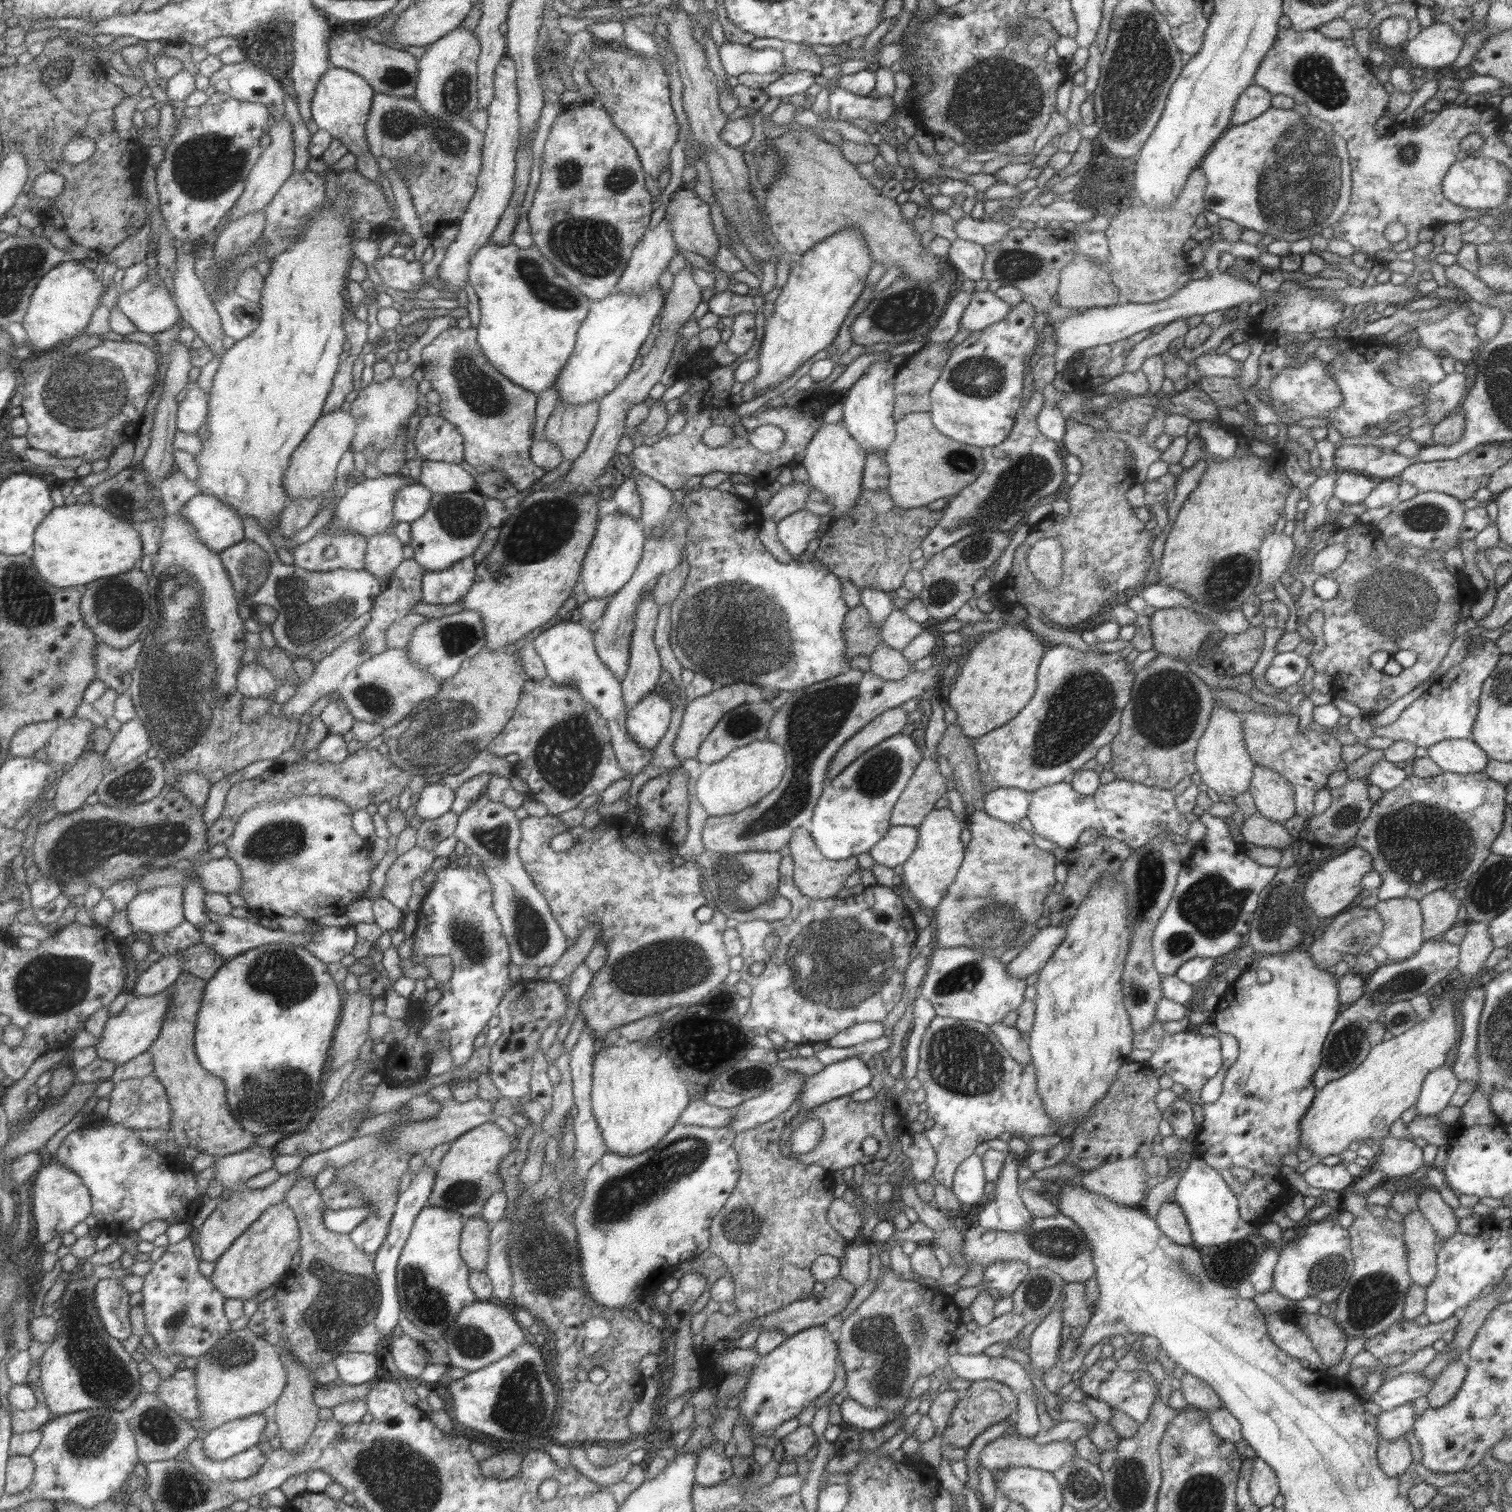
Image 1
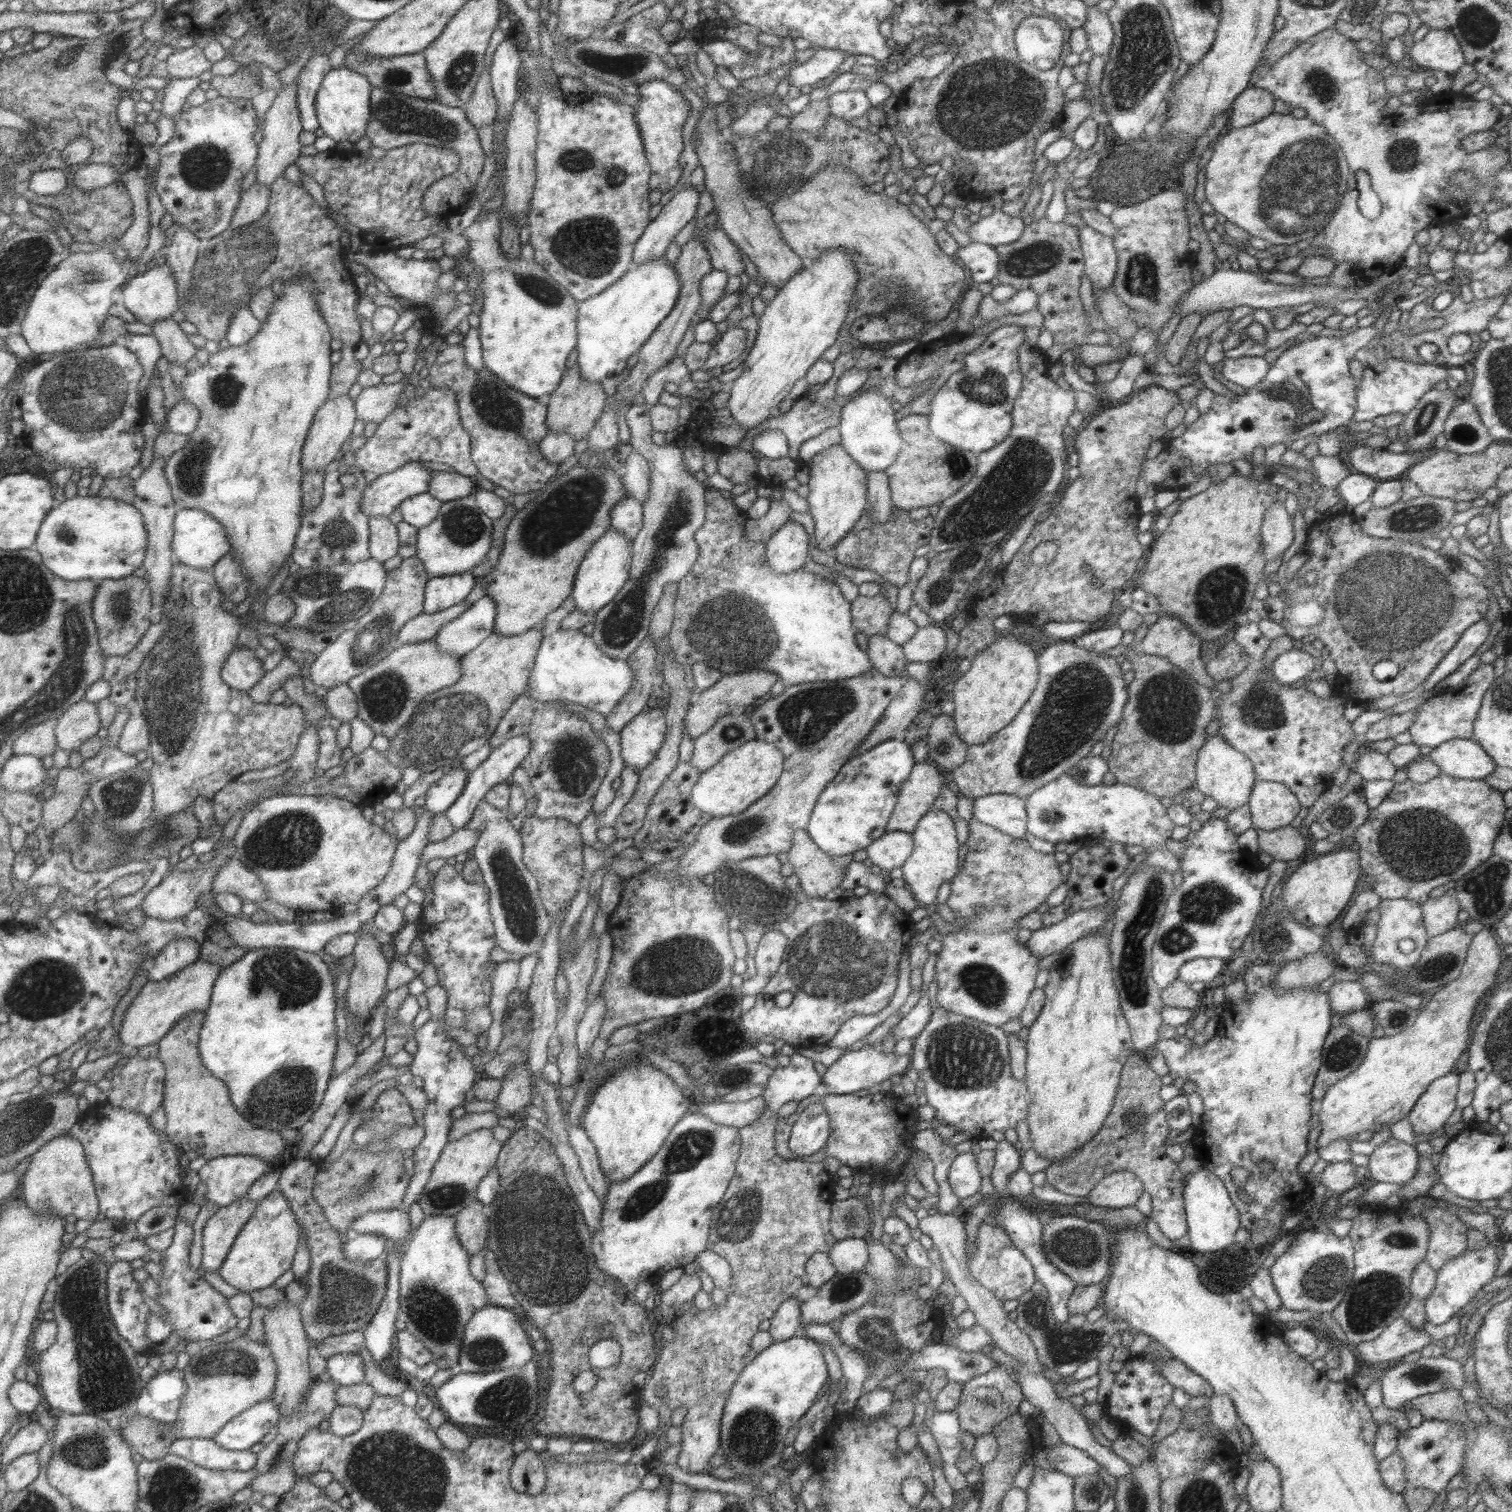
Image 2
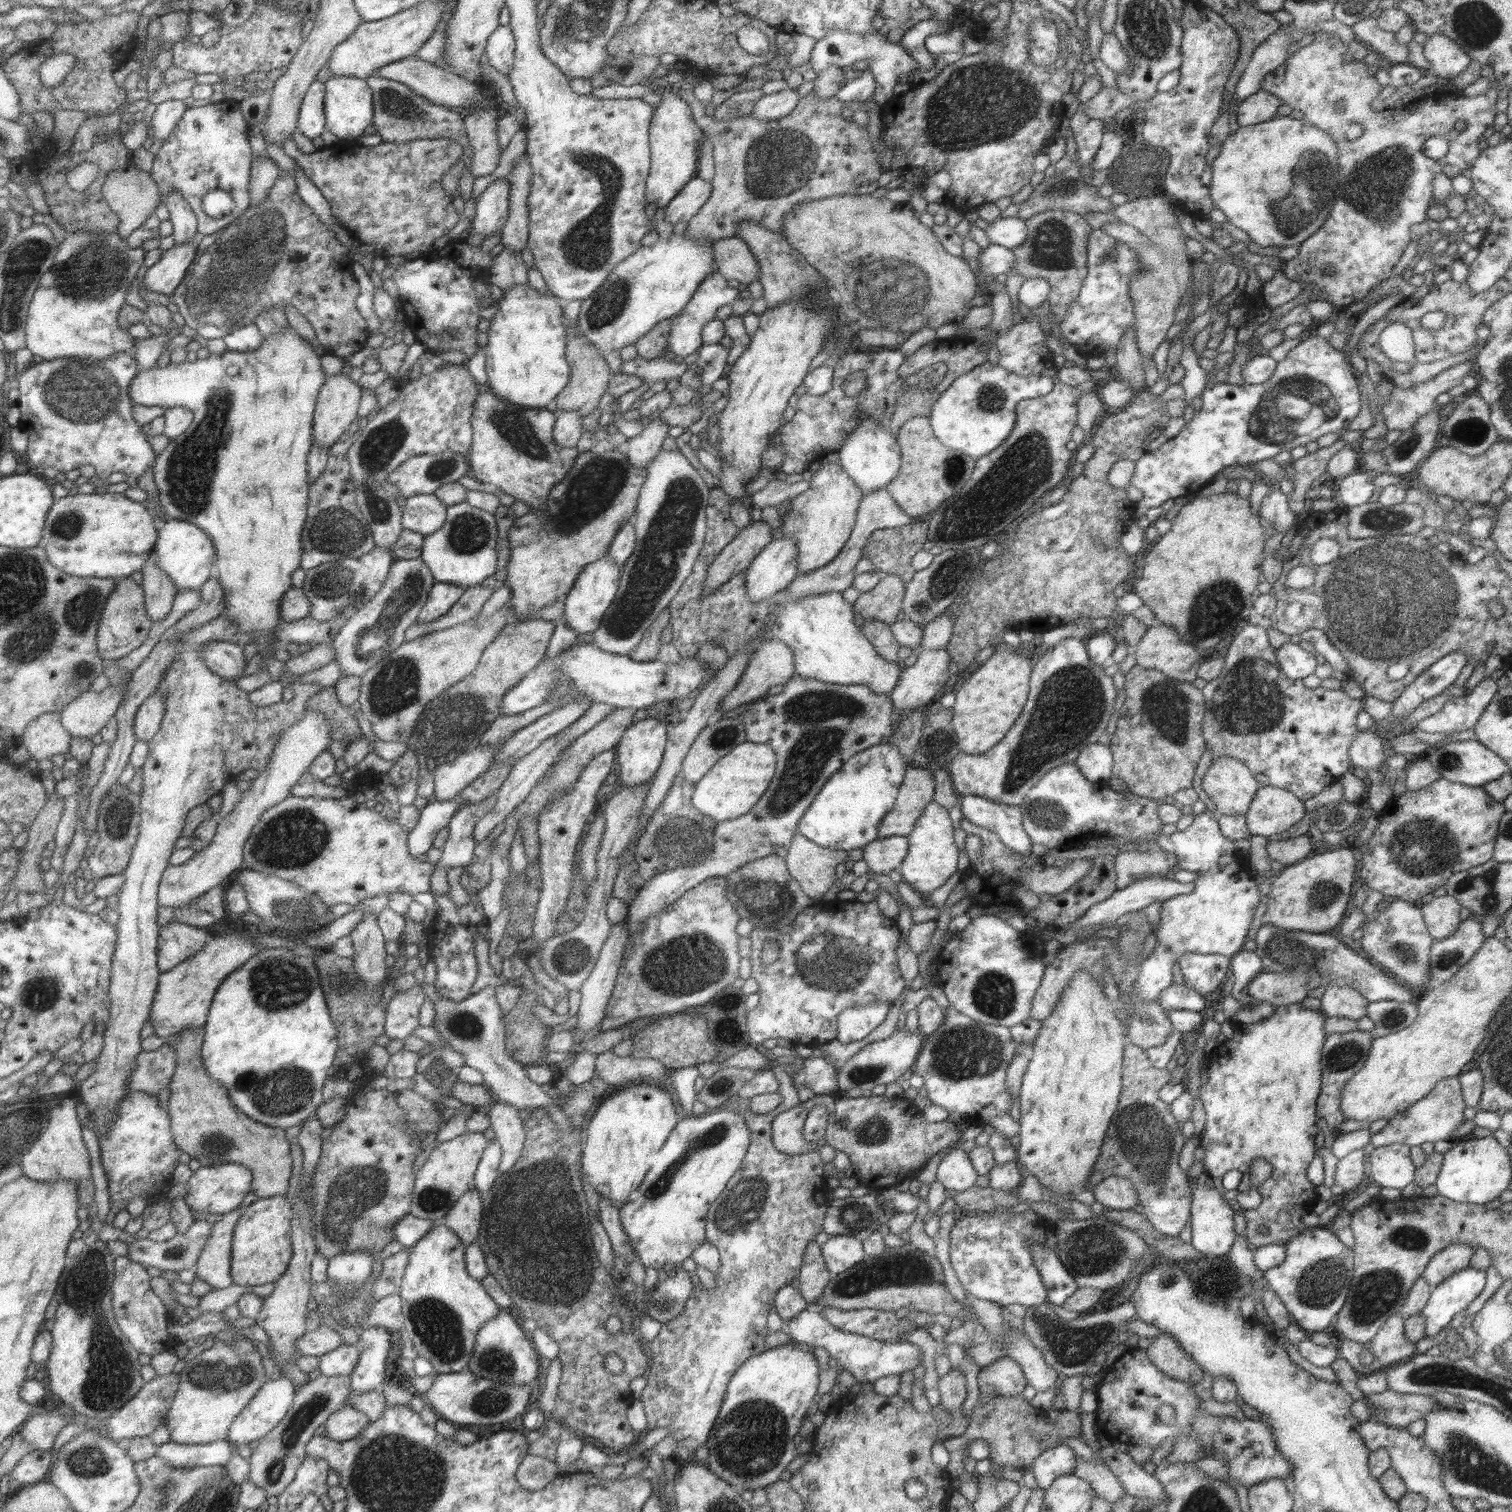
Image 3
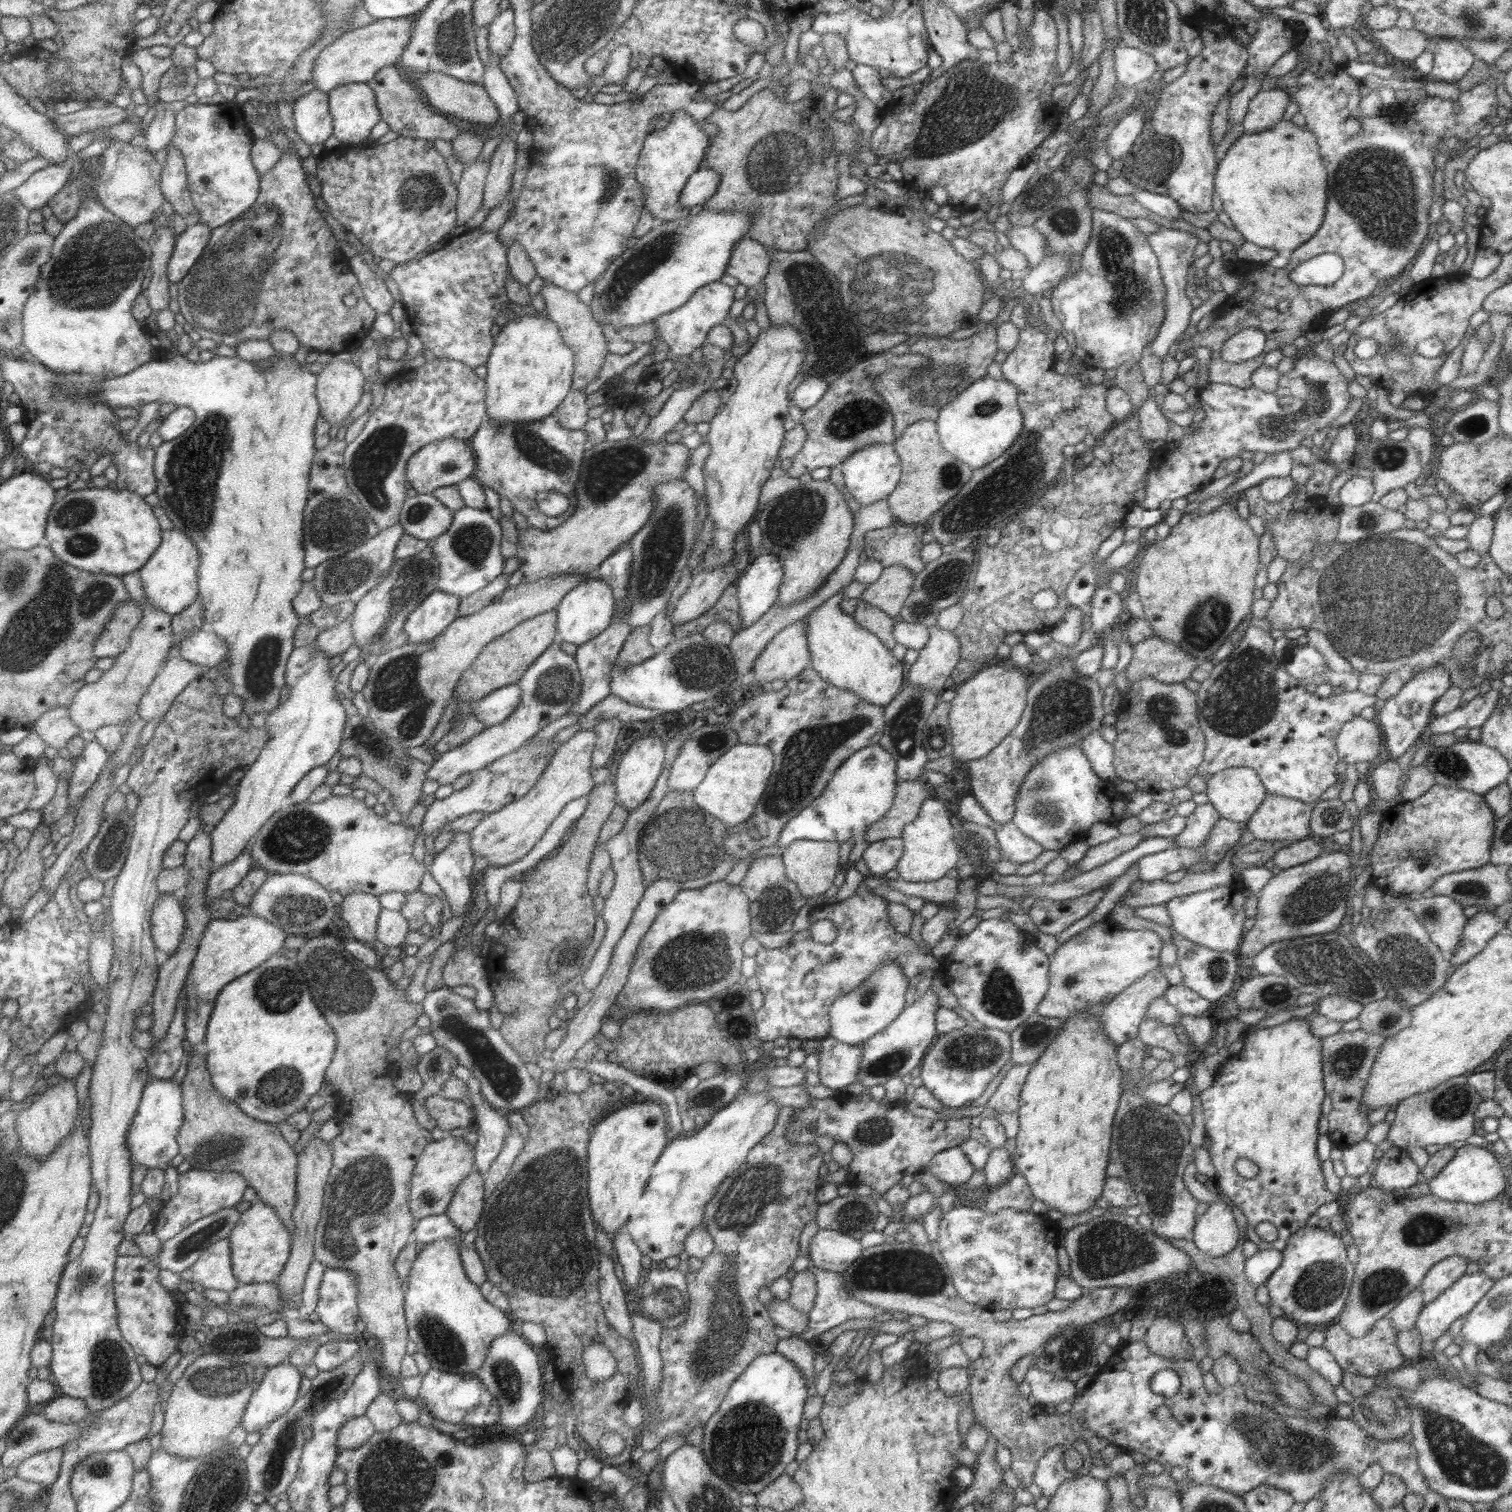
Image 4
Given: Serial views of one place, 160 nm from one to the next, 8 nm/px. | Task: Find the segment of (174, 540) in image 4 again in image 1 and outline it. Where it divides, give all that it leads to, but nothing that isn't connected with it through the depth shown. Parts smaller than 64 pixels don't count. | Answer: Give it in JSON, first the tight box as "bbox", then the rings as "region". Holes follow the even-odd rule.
{"bbox":[183,493,246,554],"region":[[[201,493],[194,496],[183,514],[195,526],[201,542],[219,554],[246,540],[241,514],[217,495]]]}

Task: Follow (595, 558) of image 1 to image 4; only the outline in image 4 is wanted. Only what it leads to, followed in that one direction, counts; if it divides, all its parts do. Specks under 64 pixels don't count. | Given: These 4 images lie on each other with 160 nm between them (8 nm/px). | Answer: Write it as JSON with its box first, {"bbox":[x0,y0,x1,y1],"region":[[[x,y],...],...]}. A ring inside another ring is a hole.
{"bbox":[556,573,615,645],"region":[[[596,573],[589,574],[589,578],[581,580],[579,586],[569,590],[556,609],[557,639],[563,642],[580,645],[593,639],[602,630],[605,630],[614,616],[615,600],[609,586],[597,577]]]}

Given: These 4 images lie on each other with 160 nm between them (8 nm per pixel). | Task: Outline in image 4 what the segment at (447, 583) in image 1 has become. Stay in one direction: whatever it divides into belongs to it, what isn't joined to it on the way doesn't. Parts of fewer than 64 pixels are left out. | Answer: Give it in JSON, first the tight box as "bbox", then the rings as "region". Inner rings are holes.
{"bbox":[404,590,460,643],"region":[[[441,590],[433,593],[409,616],[404,632],[409,633],[408,643],[431,642],[456,620],[460,598]]]}

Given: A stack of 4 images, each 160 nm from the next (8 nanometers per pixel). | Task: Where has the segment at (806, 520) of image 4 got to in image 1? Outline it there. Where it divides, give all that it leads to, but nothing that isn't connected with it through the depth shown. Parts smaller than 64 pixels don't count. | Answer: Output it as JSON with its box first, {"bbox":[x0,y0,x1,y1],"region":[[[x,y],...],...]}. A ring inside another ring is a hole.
{"bbox":[800,422,866,519],"region":[[[844,422],[823,423],[817,427],[801,454],[800,463],[806,468],[808,482],[824,496],[824,503],[833,504],[831,519],[837,519],[854,505],[861,492],[862,470],[866,452],[848,433]]]}

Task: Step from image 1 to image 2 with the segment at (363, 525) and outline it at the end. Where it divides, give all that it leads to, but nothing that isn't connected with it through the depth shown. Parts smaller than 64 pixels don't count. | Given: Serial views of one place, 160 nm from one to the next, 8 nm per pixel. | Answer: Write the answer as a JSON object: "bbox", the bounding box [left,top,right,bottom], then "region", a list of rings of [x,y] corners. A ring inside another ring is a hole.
{"bbox":[360,461,433,519],"region":[[[412,461],[395,472],[378,476],[364,490],[360,502],[363,513],[369,519],[391,516],[404,500],[429,490],[433,473],[419,461]]]}

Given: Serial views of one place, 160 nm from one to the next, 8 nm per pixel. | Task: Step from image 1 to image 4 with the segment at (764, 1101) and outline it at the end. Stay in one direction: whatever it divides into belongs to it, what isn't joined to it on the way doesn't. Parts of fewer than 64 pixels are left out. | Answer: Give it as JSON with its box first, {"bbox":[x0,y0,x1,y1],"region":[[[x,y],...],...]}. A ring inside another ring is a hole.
{"bbox":[817,1036,861,1090],"region":[[[831,1036],[821,1038],[819,1041],[820,1052],[817,1054],[819,1070],[819,1085],[829,1090],[844,1090],[845,1087],[857,1080],[857,1070],[861,1062],[861,1046],[850,1046],[834,1040]]]}

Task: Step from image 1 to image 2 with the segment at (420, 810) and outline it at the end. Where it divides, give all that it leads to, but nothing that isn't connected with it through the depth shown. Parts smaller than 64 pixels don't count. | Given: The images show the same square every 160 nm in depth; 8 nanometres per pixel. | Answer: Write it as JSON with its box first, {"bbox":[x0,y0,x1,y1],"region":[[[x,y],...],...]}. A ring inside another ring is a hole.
{"bbox":[425,767,466,815],"region":[[[460,767],[445,772],[444,776],[428,788],[425,810],[435,815],[447,811],[460,796],[466,778],[466,772]]]}

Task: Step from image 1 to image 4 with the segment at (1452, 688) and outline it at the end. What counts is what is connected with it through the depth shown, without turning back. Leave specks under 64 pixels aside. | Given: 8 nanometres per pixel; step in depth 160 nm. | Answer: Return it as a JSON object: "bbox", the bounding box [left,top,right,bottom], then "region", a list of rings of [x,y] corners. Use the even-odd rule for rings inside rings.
{"bbox":[1426,687,1499,734],"region":[[[1490,687],[1485,694],[1476,695],[1465,706],[1441,716],[1433,716],[1428,722],[1426,732],[1441,734],[1452,732],[1456,728],[1480,728],[1499,697],[1499,690]]]}

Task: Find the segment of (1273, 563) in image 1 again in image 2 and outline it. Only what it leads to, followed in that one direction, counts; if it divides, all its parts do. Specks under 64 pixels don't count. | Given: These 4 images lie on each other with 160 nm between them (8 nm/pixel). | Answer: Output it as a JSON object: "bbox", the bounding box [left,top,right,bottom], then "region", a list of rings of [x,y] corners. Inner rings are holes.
{"bbox":[1260,500,1293,561],"region":[[[1277,500],[1263,513],[1260,534],[1265,561],[1273,561],[1289,548],[1293,541],[1292,520]]]}

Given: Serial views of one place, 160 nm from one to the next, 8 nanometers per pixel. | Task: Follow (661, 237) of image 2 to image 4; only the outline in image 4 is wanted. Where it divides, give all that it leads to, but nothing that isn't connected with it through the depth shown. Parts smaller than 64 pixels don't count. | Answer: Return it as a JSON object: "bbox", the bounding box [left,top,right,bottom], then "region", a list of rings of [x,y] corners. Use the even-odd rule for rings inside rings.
{"bbox":[678,168,719,208],"region":[[[699,168],[688,180],[678,196],[678,203],[684,208],[702,205],[719,186],[719,175],[709,168]]]}

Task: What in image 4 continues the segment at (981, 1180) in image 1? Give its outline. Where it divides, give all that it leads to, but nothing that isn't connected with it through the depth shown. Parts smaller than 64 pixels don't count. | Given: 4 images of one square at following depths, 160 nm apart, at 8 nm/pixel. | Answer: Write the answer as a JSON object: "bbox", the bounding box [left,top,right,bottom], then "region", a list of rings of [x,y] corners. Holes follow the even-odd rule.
{"bbox":[927,1146,975,1186],"region":[[[957,1146],[937,1152],[928,1162],[927,1167],[938,1181],[950,1186],[963,1185],[971,1178],[975,1169]]]}

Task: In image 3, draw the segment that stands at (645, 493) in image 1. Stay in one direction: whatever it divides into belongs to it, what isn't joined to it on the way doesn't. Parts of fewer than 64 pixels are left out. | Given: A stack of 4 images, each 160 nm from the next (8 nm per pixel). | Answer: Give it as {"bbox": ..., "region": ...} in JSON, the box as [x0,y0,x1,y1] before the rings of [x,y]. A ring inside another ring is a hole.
{"bbox":[622,419,667,468],"region":[[[654,419],[643,422],[644,429],[637,434],[628,436],[622,449],[629,464],[635,468],[646,466],[648,462],[661,450],[667,436],[667,426],[662,420]]]}

